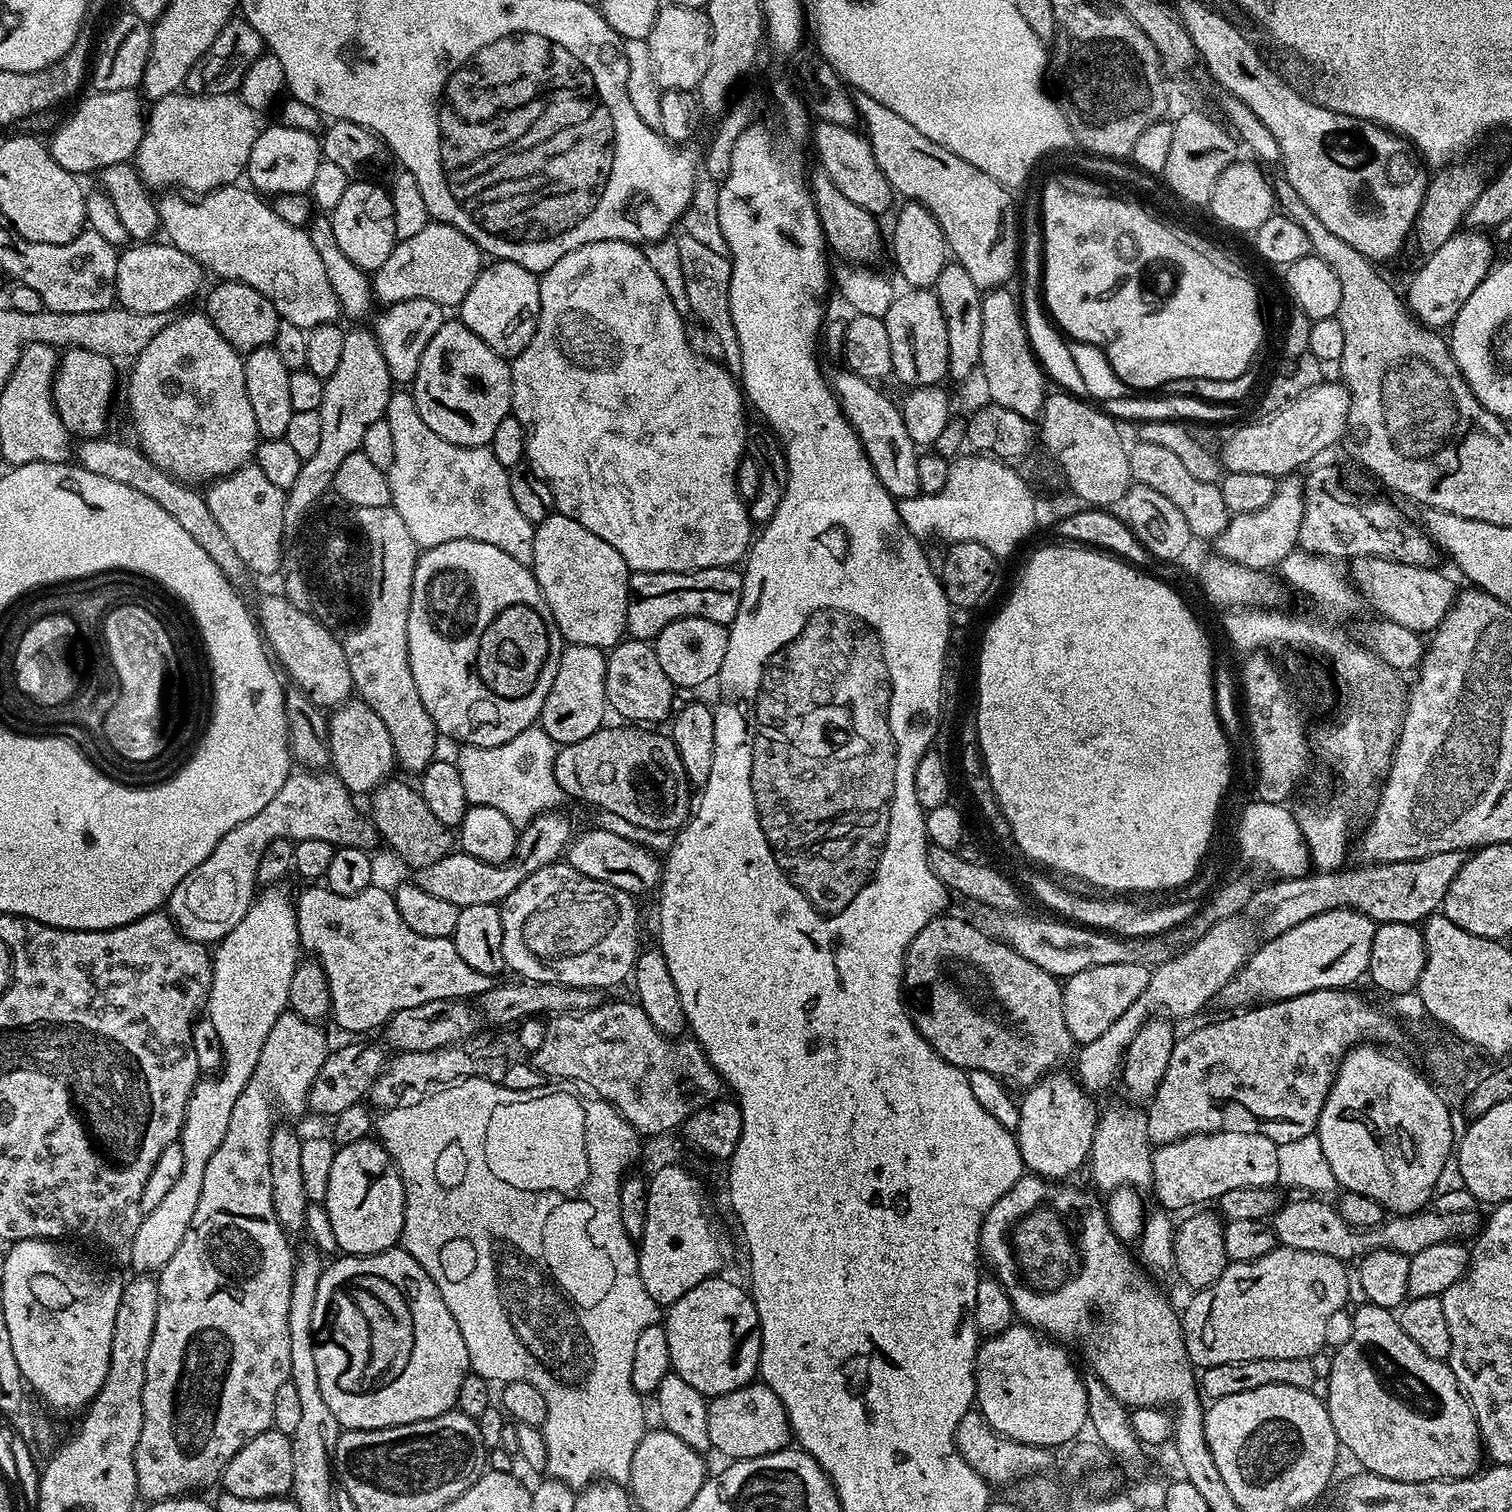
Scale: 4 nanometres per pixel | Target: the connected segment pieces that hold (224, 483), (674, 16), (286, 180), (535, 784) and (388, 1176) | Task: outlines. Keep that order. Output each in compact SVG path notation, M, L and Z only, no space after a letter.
M245 466L225 476L207 489L206 499L210 514L214 514L218 526L230 537L238 558L248 567L249 573L272 576L285 559L286 529L284 527L285 489L274 486L255 466Z
M674 2L665 3L656 15L656 21L647 38L649 62L660 88L684 92L699 89L708 61L709 42L710 22L705 9L678 6Z
M279 122L273 124L273 128L268 128L265 132L263 129L257 135L254 150L250 150L246 169L247 183L257 193L268 198L275 198L282 194L308 192L322 159L321 137L314 132L288 128Z
M539 726L527 728L500 746L463 745L456 765L469 805L491 806L510 818L517 828L528 825L544 811L555 811L566 798L554 777L557 751L558 746Z
M379 1139L359 1140L337 1148L323 1206L326 1214L330 1214L330 1227L334 1230L336 1248L341 1253L369 1256L401 1243L404 1187L392 1155Z

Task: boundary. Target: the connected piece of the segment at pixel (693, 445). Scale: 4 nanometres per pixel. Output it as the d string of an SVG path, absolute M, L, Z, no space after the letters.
M603 240L602 242L583 244L578 246L578 250L570 250L570 254L558 258L558 262L554 262L554 266L550 266L550 270L539 277L539 282L540 317L536 323L534 338L530 338L530 346L526 346L526 350L522 350L522 354L515 356L510 364L512 370L512 412L518 418L518 422L522 422L526 426L524 429L526 434L526 446L524 447L526 463L529 468L534 470L534 474L541 476L550 486L556 503L555 511L561 512L563 516L574 518L574 522L586 526L586 530L590 530L590 534L598 534L598 538L602 538L602 542L610 542L610 546L614 546L614 550L618 550L618 554L622 554L626 566L632 572L697 572L703 568L730 568L739 565L748 555L749 547L754 539L754 525L749 505L740 499L736 485L736 471L740 465L740 460L746 455L746 419L744 420L746 396L738 383L737 377L732 375L723 363L692 352L691 346L687 344L684 328L686 325L685 317L680 316L678 310L674 308L674 302L670 300L670 296L662 284L662 279L658 278L658 274L652 269L652 264L643 247L625 240Z

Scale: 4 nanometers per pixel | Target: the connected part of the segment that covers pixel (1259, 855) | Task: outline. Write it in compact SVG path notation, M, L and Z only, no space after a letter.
M1259 798L1244 808L1240 816L1240 852L1256 868L1273 872L1276 878L1306 876L1310 872L1310 857L1297 815L1284 804Z

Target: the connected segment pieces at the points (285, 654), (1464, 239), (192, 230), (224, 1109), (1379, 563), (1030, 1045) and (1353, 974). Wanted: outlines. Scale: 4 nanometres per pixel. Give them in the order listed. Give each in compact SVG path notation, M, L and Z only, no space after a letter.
M264 596L254 610L275 663L282 670L284 667L291 683L305 692L320 709L335 710L353 695L344 646L333 629L316 619L311 611L303 608L303 612L294 601L284 596Z
M1457 230L1450 239L1442 242L1442 246L1438 246L1438 250L1427 253L1425 260L1428 261L1413 274L1412 281L1408 284L1408 296L1406 292L1406 303L1409 312L1424 327L1447 329L1458 310L1462 310L1466 298L1470 298L1470 294L1478 290L1478 286L1492 271L1493 241L1488 241L1484 236L1487 235L1480 230Z
M227 184L224 188L216 188L195 198L180 190L165 191L161 195L164 197L156 200L156 209L160 215L163 235L168 235L165 236L167 243L182 250L182 254L190 254L194 262L198 262L211 275L213 272L221 281L237 280L258 290L258 294L270 298L281 320L294 322L294 326L311 330L320 324L339 321L342 316L340 303L330 286L330 278L326 278L322 258L318 255L318 250L314 250L314 242L310 242L307 231L298 226L290 226L290 222L278 218L271 203L251 187L240 187Z
M268 886L253 900L250 910L246 910L246 918L226 934L215 945L211 953L212 985L206 1005L206 1019L214 1022L218 1030L218 1039L222 1042L224 1063L218 1074L197 1080L190 1102L186 1106L184 1125L180 1131L179 1144L182 1146L182 1174L178 1182L162 1197L162 1202L154 1206L154 1210L143 1213L138 1234L134 1234L134 1242L130 1249L132 1256L132 1272L136 1274L156 1274L174 1258L174 1250L186 1238L186 1230L190 1226L190 1218L194 1218L194 1209L198 1206L198 1197L202 1194L202 1178L206 1175L206 1162L214 1155L214 1150L222 1146L222 1138L226 1138L226 1126L230 1126L230 1113L234 1111L234 1102L242 1094L246 1082L254 1074L258 1066L258 1054L262 1050L262 1042L266 1042L266 1034L274 1022L288 1008L288 987L290 978L294 978L294 970L302 959L296 906L293 893L288 893L284 886Z
M1358 556L1351 561L1350 580L1355 591L1368 599L1377 617L1398 622L1406 630L1421 634L1431 634L1444 621L1458 595L1455 588L1442 573L1439 567L1423 568L1410 566L1393 560L1383 560L1377 556Z
M941 914L926 922L904 955L904 994L912 1020L922 1038L946 1062L968 1072L982 1070L1027 1090L1049 1072L1059 1069L1063 1065L1060 1063L1074 1052L1074 1041L1066 1028L1066 1014L1062 1014L1061 981L988 936L975 923L967 924L948 915Z
M1352 908L1330 910L1326 914L1318 914L1314 918L1306 918L1306 922L1298 922L1286 934L1265 939L1260 949L1249 955L1248 961L1224 983L1220 989L1219 999L1229 1004L1229 1009L1236 1010L1241 1006L1252 1006L1257 1002L1271 1002L1273 1000L1289 1000L1298 994L1306 994L1323 988L1351 989L1359 976L1363 977L1370 962L1370 946L1374 946L1374 934L1377 923L1366 914L1356 912Z

